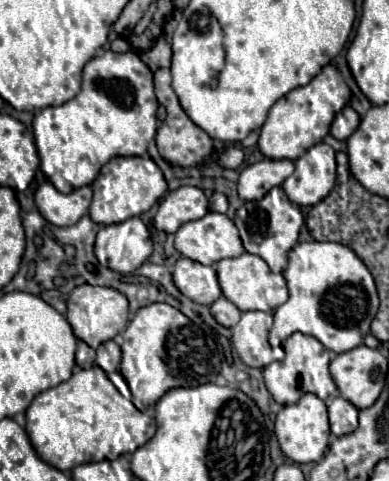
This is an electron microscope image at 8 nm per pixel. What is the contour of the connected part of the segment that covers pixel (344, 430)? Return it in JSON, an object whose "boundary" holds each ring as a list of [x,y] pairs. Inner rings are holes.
{"boundary":[[[334,397],[328,399],[326,405],[330,415],[330,431],[334,437],[348,435],[358,427],[358,409],[350,401],[342,397]]]}

